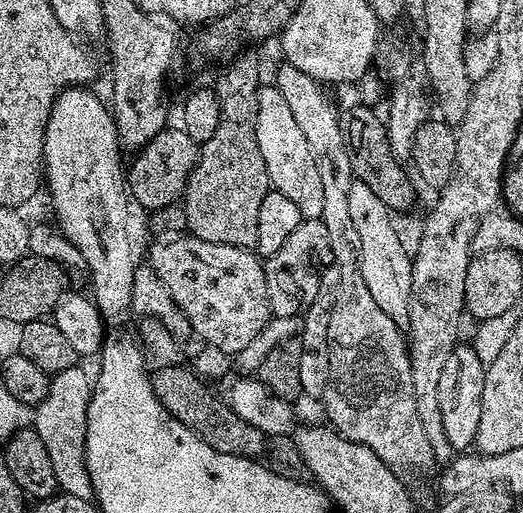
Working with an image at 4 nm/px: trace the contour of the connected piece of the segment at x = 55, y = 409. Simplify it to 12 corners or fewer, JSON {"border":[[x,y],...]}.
{"border":[[80,364],[52,374],[31,425],[58,490],[89,497],[85,416]]}

